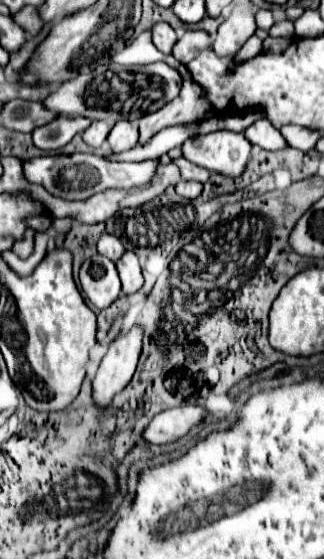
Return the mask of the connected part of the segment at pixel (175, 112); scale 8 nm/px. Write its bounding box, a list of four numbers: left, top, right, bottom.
[138,65,214,145]

